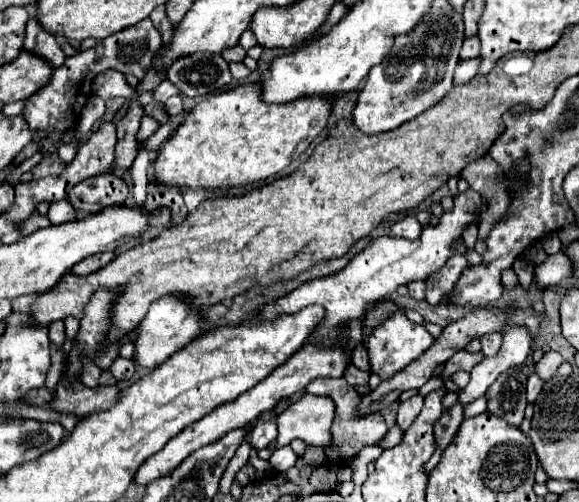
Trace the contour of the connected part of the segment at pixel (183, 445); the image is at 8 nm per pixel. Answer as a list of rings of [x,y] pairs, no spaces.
[[[343,338],[341,344],[335,344],[333,350],[331,348],[319,348],[319,346],[313,346],[313,344],[303,346],[285,364],[281,364],[277,370],[273,370],[273,374],[269,374],[263,382],[259,382],[257,386],[253,386],[253,390],[247,390],[245,394],[241,394],[241,398],[237,398],[237,400],[233,400],[233,402],[229,402],[225,406],[219,406],[217,410],[213,410],[213,414],[207,414],[205,418],[201,418],[201,422],[193,422],[193,426],[187,426],[181,434],[177,434],[175,438],[171,438],[157,454],[153,454],[153,458],[147,458],[141,464],[141,468],[135,474],[135,482],[147,486],[155,478],[161,478],[161,476],[169,474],[169,470],[173,470],[177,464],[181,464],[181,460],[185,460],[191,452],[195,452],[195,450],[199,450],[199,448],[203,448],[207,444],[213,444],[213,442],[221,440],[227,432],[237,430],[239,426],[247,426],[259,414],[263,414],[267,410],[273,410],[273,406],[279,400],[291,398],[293,394],[303,394],[305,386],[311,380],[325,378],[325,376],[331,376],[331,378],[343,376],[345,366],[351,362],[345,356],[345,352],[343,352],[345,342],[347,342],[347,338]]]

